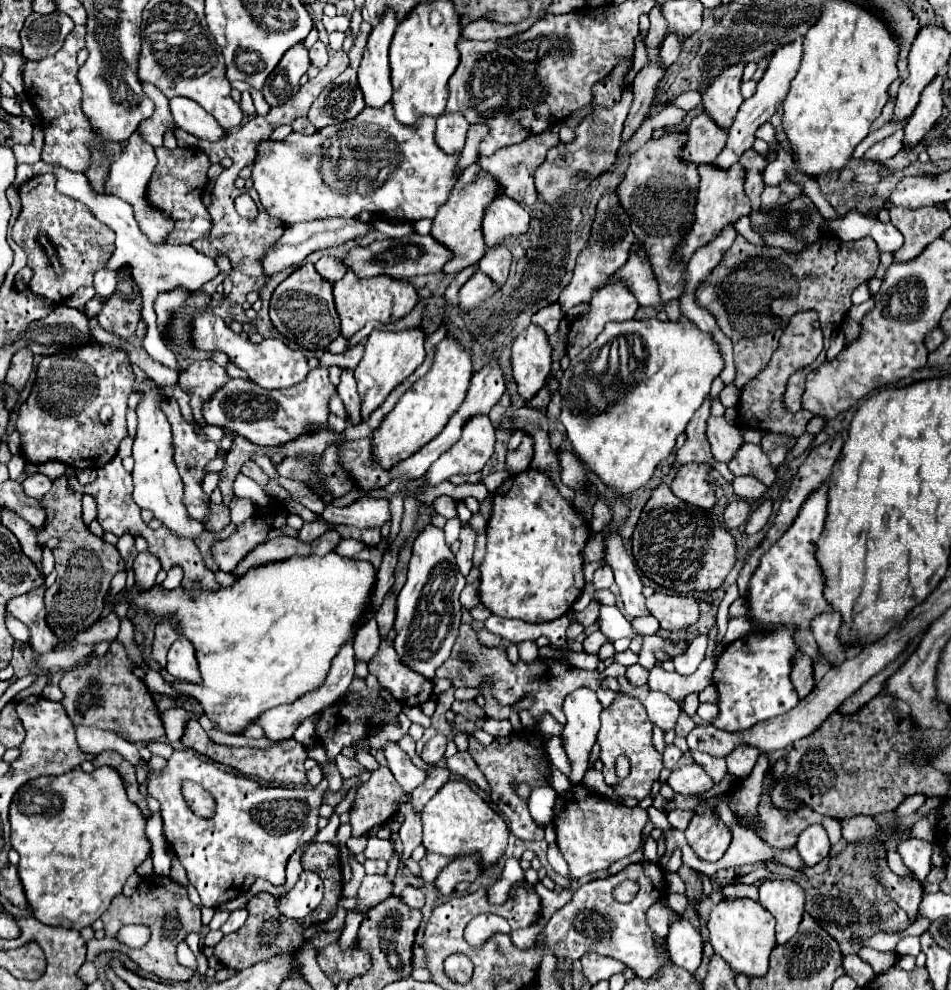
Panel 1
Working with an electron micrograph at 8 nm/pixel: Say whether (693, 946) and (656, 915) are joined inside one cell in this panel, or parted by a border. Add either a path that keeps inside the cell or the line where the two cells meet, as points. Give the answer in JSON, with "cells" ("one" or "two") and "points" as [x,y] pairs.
{"cells":"two","points":[[665,939],[666,935],[668,934],[669,924],[676,918],[676,915]]}

